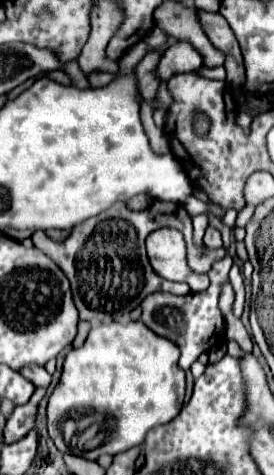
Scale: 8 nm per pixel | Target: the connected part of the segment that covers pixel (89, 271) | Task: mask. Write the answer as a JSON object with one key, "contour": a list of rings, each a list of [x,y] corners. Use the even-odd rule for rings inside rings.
{"contour":[[[154,201],[144,211],[128,211],[124,203],[116,203],[104,213],[76,225],[64,243],[54,243],[44,231],[36,231],[32,235],[32,243],[36,249],[46,253],[68,277],[74,303],[76,309],[80,311],[82,321],[96,319],[100,323],[110,323],[110,321],[124,323],[130,319],[130,311],[140,307],[140,303],[144,301],[144,297],[148,297],[148,293],[156,293],[156,291],[166,291],[172,295],[190,293],[190,289],[184,283],[170,283],[158,277],[146,259],[146,249],[142,249],[144,239],[148,233],[160,227],[174,227],[182,231],[184,241],[188,245],[188,265],[192,271],[204,273],[210,269],[212,261],[226,255],[224,249],[208,251],[204,247],[202,251],[198,251],[192,243],[192,221],[184,205],[164,203],[164,201]]]}

